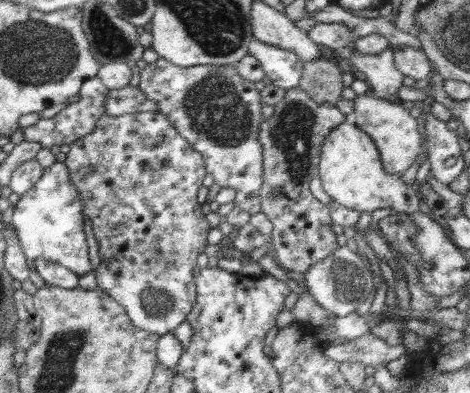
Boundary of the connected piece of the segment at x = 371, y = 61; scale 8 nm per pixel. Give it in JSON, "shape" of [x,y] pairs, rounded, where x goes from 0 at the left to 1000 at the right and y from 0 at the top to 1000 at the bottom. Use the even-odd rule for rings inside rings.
{"shape":[[[753,120],[738,160],[749,160],[766,186],[779,191],[779,209],[789,221],[787,237],[796,247],[826,254],[855,221],[862,191],[843,176],[836,122],[821,122],[811,137],[783,140],[777,135],[770,140]]]}

